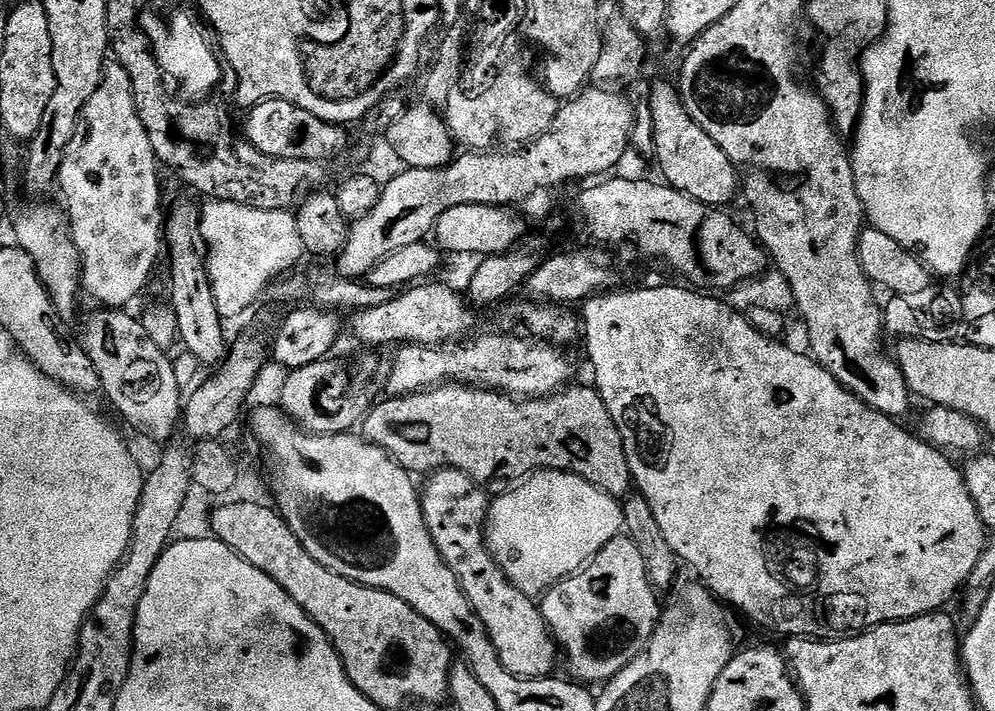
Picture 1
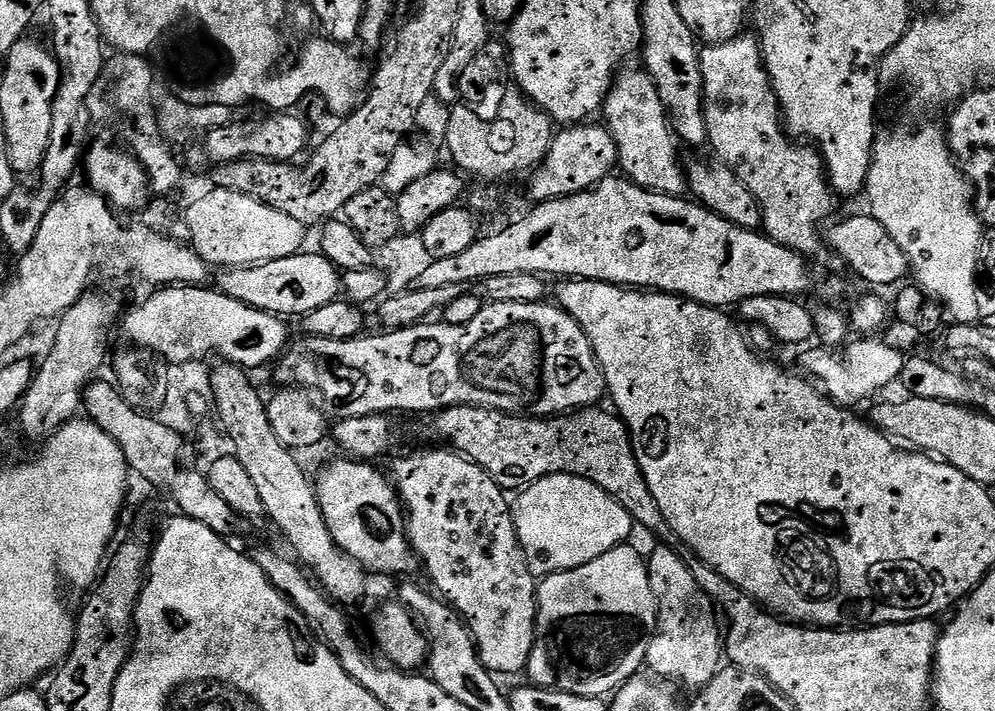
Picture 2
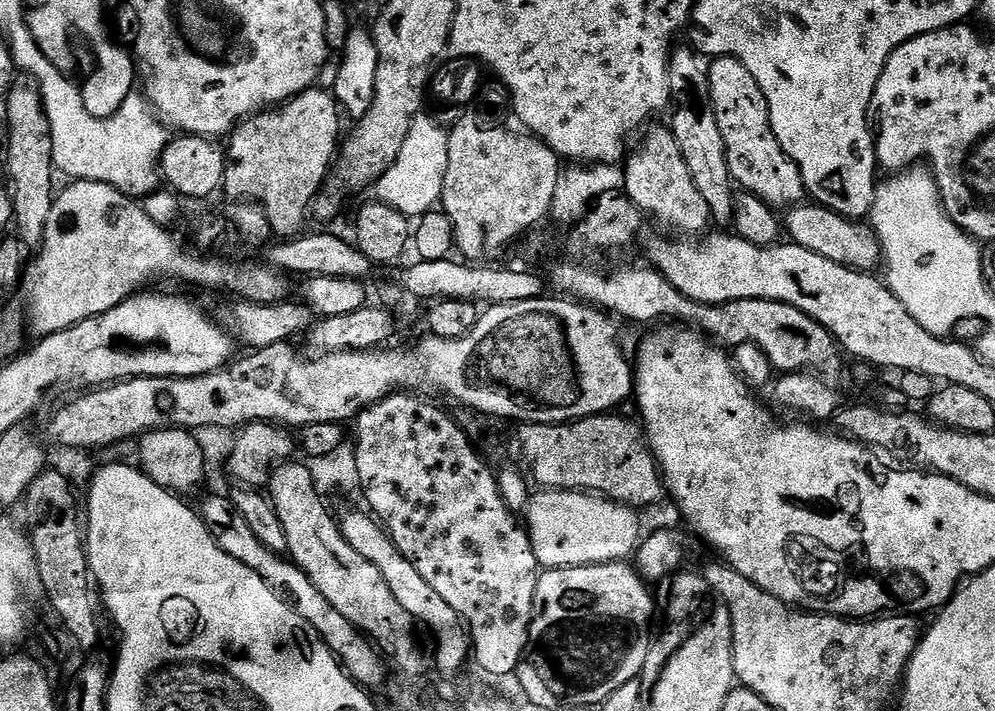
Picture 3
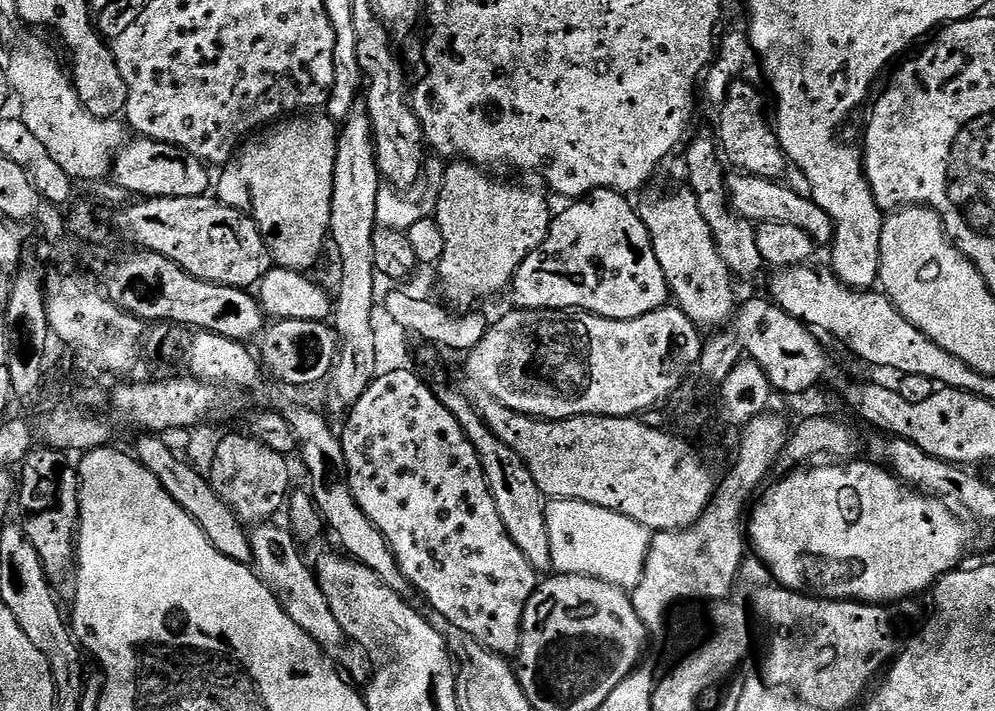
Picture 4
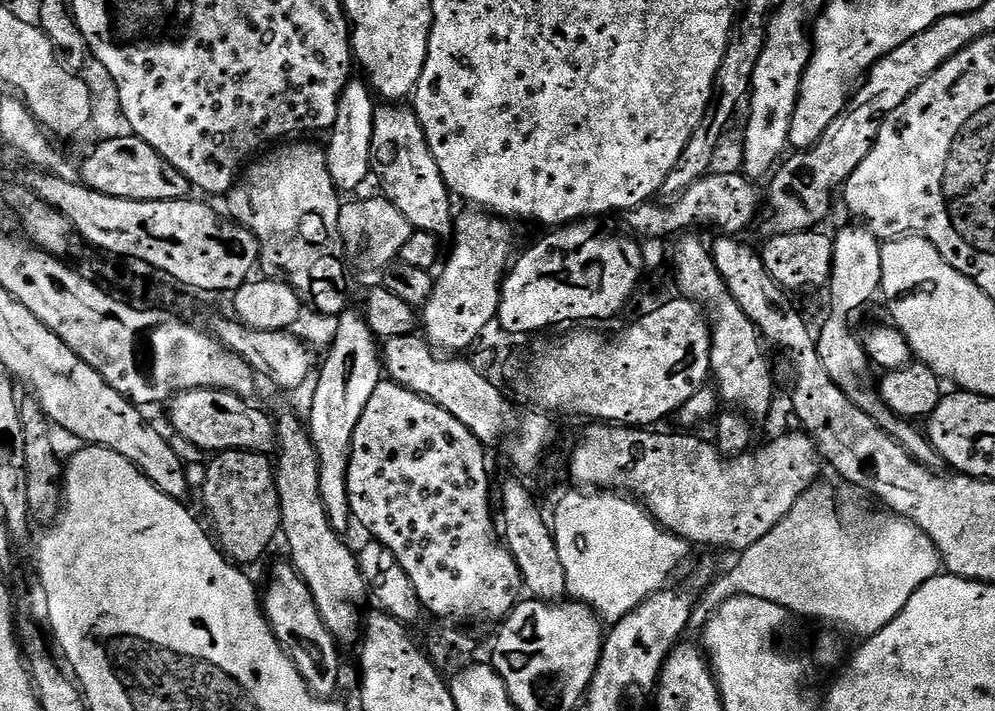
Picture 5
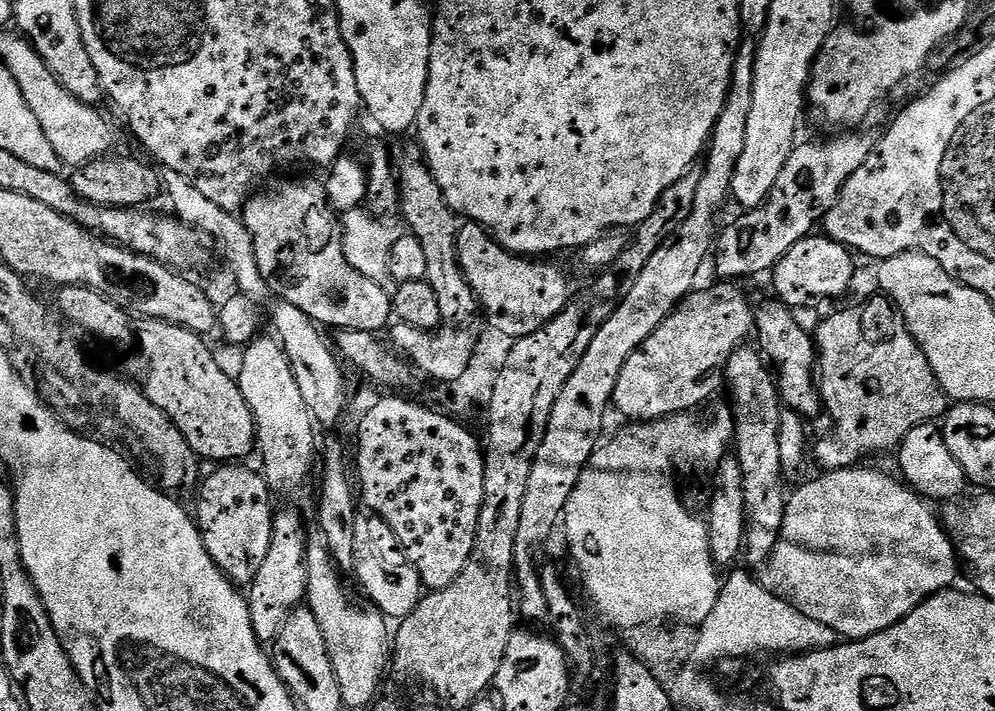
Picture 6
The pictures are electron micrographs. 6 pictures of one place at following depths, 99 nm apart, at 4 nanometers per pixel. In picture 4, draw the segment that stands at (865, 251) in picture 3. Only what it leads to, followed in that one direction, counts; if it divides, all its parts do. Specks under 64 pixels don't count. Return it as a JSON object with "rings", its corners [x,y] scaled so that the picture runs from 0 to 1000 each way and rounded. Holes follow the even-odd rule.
{"rings":[[[736,242],[729,249],[729,253],[736,294],[746,307],[756,311],[759,316],[786,312],[786,318],[802,318],[802,323],[810,323],[810,329],[814,329],[817,345],[835,345],[838,325],[836,308],[830,301],[830,295],[826,295],[817,284],[815,274],[807,269],[799,270],[798,266],[791,264],[788,256],[777,256],[765,248]]]}

